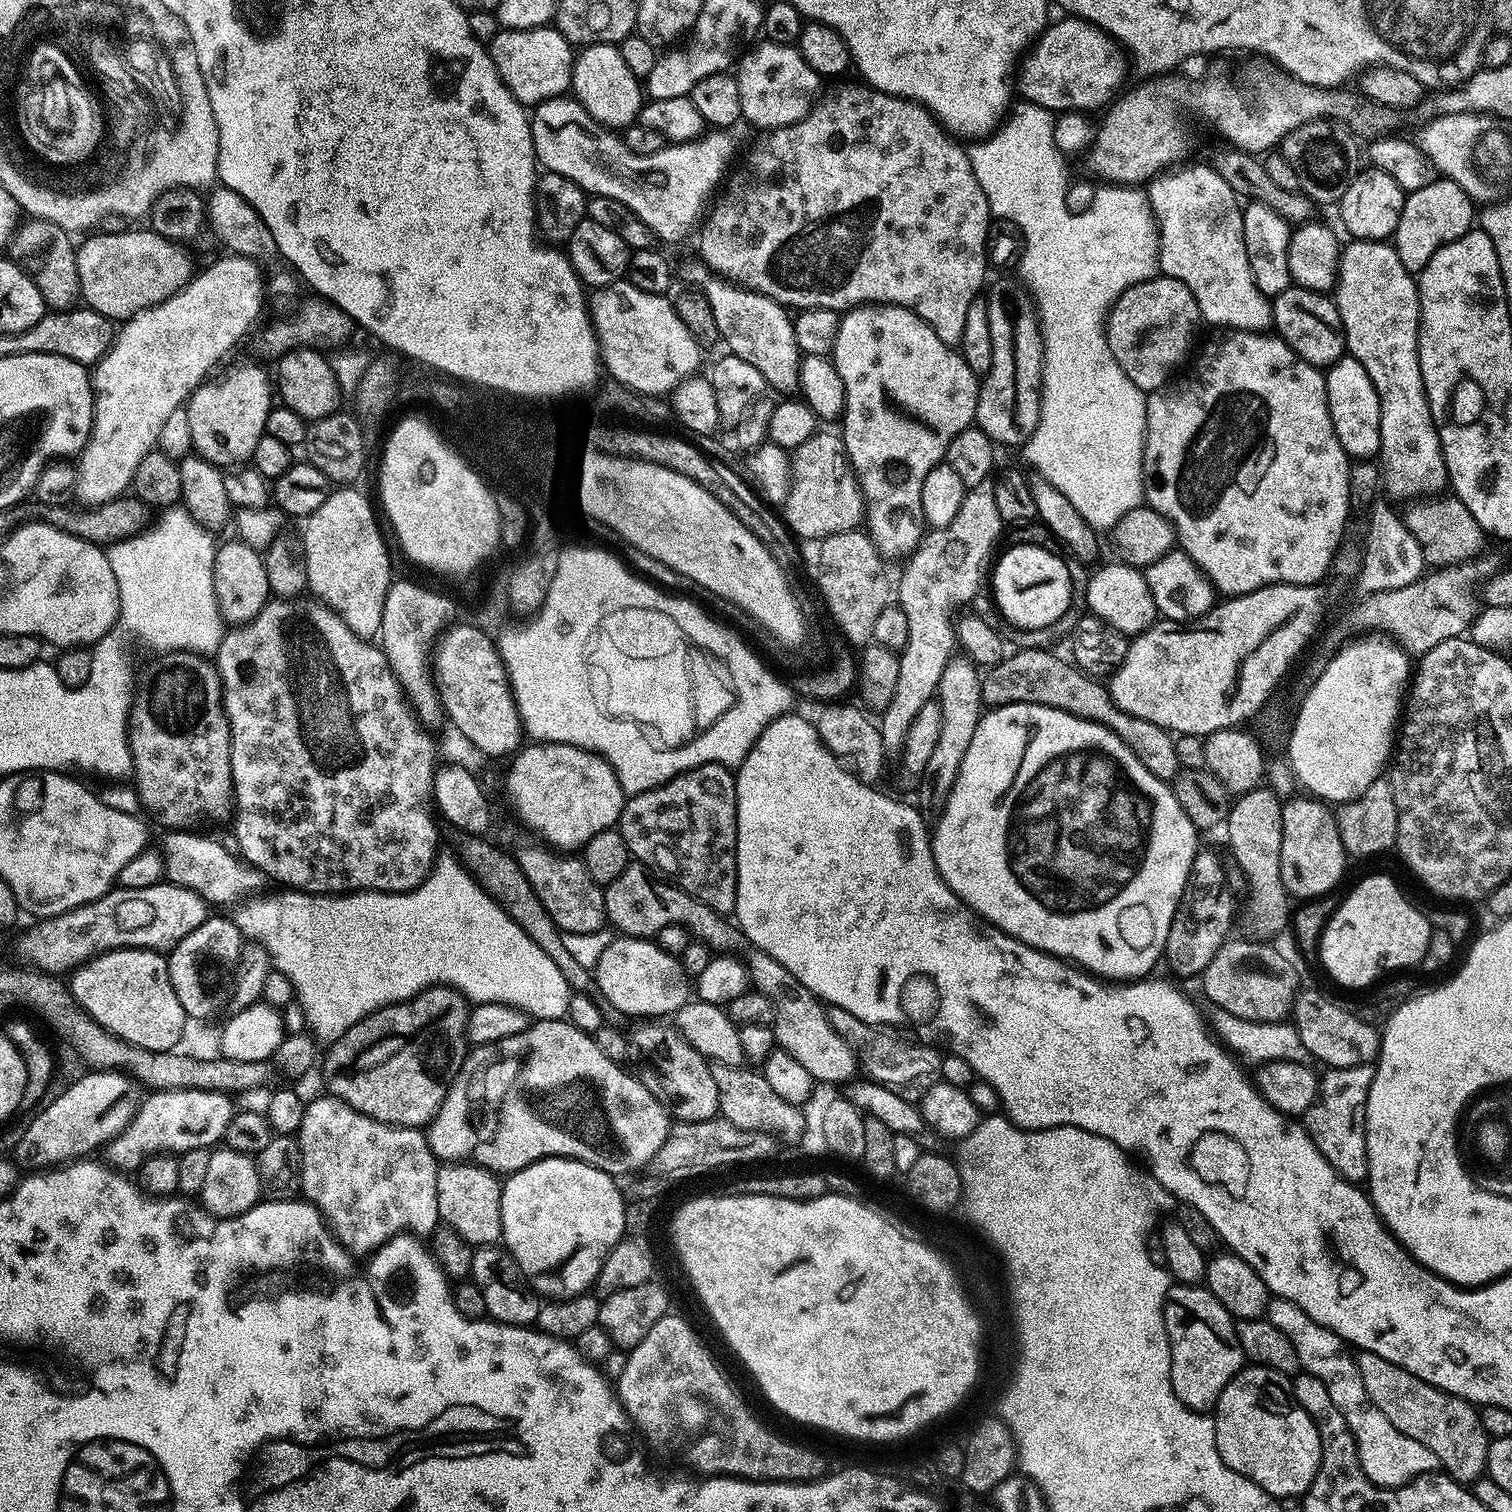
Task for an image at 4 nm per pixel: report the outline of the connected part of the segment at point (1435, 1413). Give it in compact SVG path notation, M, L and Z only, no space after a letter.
M1360 1352L1355 1361L1362 1374L1362 1386L1366 1386L1366 1394L1370 1394L1370 1402L1374 1402L1406 1438L1422 1442L1453 1480L1471 1486L1485 1475L1490 1438L1482 1430L1479 1411L1473 1405L1460 1396L1422 1382L1422 1378L1394 1366L1394 1362L1378 1358L1378 1354Z

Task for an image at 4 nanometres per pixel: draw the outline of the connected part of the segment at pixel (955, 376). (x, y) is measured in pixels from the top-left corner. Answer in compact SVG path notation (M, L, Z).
M862 304L847 309L841 315L830 359L846 390L842 439L864 493L867 531L885 557L907 557L926 535L922 482L942 463L950 442L962 430L973 427L981 381L953 345L942 342L918 313L897 304Z

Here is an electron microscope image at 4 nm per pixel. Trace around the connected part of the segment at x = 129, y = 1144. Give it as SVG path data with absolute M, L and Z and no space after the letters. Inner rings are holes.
M197 1088L153 1091L143 1099L139 1111L126 1130L107 1145L107 1159L117 1169L136 1170L147 1156L155 1152L179 1154L195 1148L211 1149L223 1141L224 1132L232 1122L232 1100L233 1097L227 1092Z

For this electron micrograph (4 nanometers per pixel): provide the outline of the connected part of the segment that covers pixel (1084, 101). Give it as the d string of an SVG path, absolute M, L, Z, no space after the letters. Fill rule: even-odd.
M1063 19L1057 24L1055 22L1049 23L1040 33L1031 51L1019 61L1020 92L1024 95L1021 97L1029 104L1041 104L1043 108L1047 108L1053 114L1066 112L1086 114L1090 112L1090 108L1102 107L1101 109L1103 109L1117 95L1116 87L1124 80L1124 66L1120 56L1112 49L1113 43L1099 28L1095 28L1086 20Z

